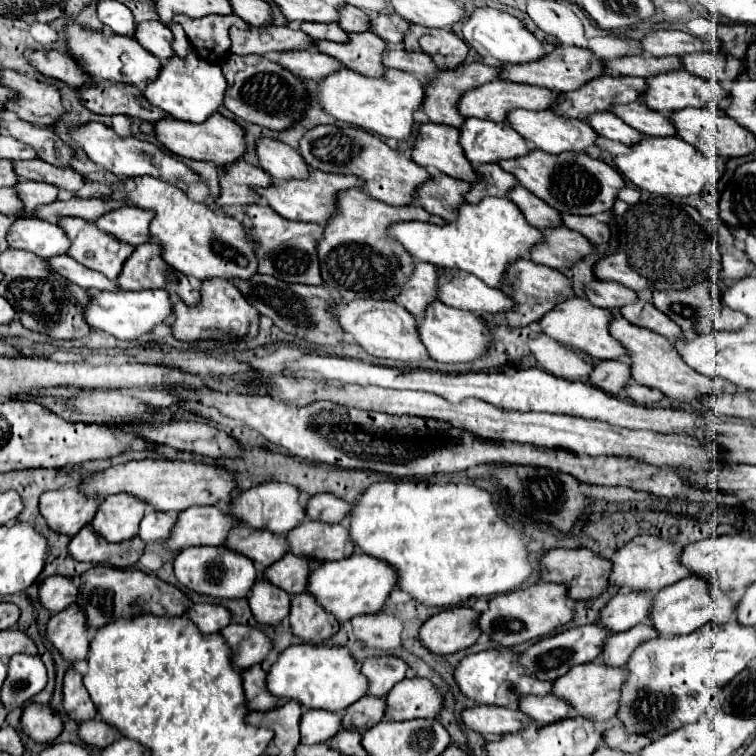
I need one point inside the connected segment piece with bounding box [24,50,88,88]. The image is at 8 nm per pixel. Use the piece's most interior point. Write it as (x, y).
(52, 63)

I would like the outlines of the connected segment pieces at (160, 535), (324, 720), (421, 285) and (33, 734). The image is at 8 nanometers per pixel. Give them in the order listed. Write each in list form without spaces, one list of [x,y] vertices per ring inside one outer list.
[[[148,510],[144,520],[140,522],[140,538],[144,542],[166,542],[166,538],[172,534],[174,522],[178,516],[170,512],[160,510]]]
[[[304,710],[300,734],[304,744],[328,742],[342,728],[342,714],[328,710]]]
[[[416,262],[414,272],[410,274],[406,286],[394,298],[400,306],[404,306],[416,318],[424,316],[426,306],[436,300],[436,266],[426,262]]]
[[[30,702],[24,708],[24,714],[22,714],[22,730],[34,742],[50,744],[50,742],[54,742],[60,736],[62,728],[64,728],[64,724],[62,724],[60,716],[56,714],[56,710],[50,704]]]

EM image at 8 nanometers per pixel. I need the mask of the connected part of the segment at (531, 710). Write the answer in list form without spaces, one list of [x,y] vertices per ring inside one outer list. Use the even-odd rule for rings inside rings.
[[[548,694],[548,696],[526,696],[520,700],[518,706],[524,714],[534,718],[538,724],[554,724],[566,718],[576,716],[574,708],[568,702],[562,702],[562,698]]]

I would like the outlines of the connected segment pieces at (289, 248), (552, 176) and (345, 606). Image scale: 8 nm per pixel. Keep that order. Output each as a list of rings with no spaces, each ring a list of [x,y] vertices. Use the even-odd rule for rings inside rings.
[[[264,202],[250,204],[246,208],[246,214],[250,218],[250,236],[256,244],[254,250],[258,258],[258,272],[270,274],[284,282],[314,284],[314,286],[322,284],[318,256],[316,256],[316,240],[322,236],[324,226],[286,220],[280,214],[276,214],[270,206],[266,206]]]
[[[536,148],[526,156],[498,160],[498,166],[510,172],[520,186],[530,190],[534,196],[542,198],[548,206],[552,206],[560,214],[594,216],[598,212],[606,212],[612,208],[616,200],[616,192],[624,186],[624,180],[618,174],[618,170],[614,170],[602,160],[588,156],[586,152],[546,154],[544,150]]]
[[[356,552],[348,558],[336,562],[324,562],[312,570],[308,578],[308,592],[318,598],[318,602],[332,612],[340,622],[350,620],[358,614],[374,614],[386,606],[390,592],[398,586],[398,574],[386,566],[386,562],[378,562],[378,558],[370,558],[368,554]]]

